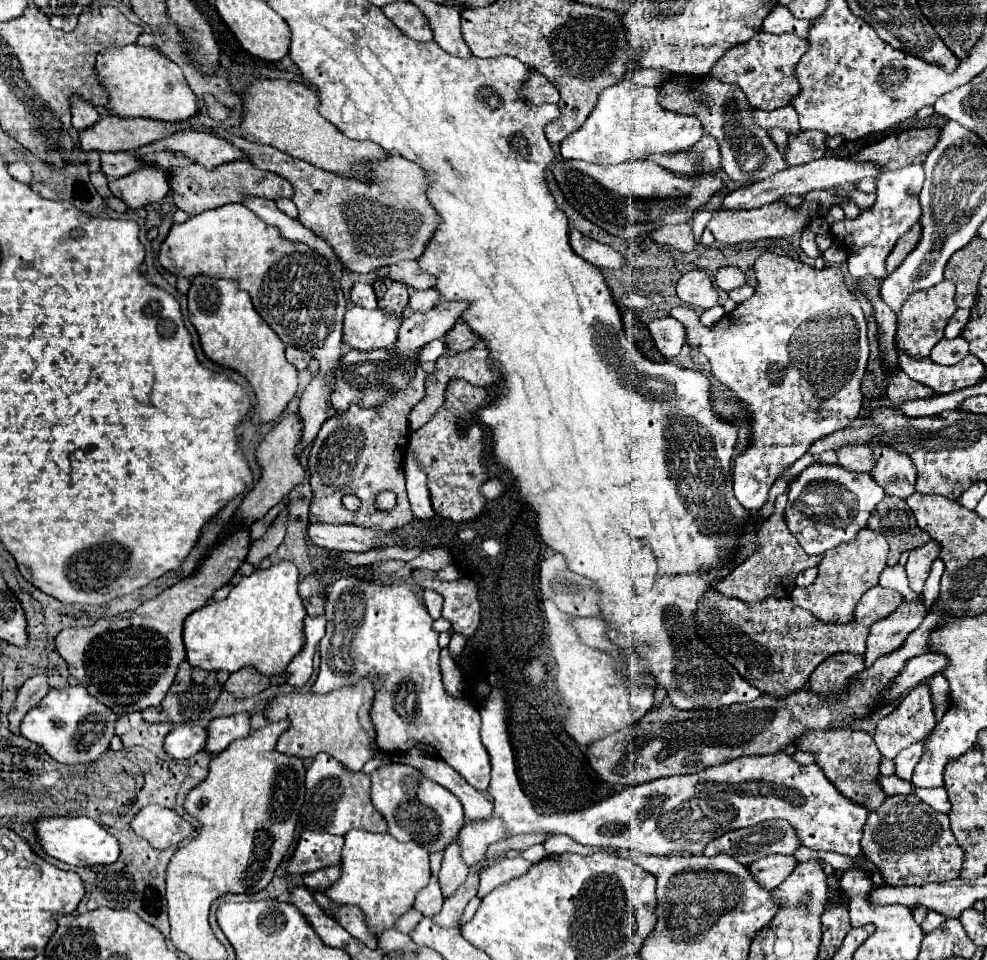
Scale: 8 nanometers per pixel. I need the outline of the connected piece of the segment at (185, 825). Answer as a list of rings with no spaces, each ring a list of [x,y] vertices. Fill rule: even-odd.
[[[158,804],[144,806],[132,818],[130,826],[138,836],[148,840],[150,846],[156,850],[166,850],[172,844],[180,844],[182,840],[194,834],[194,828],[190,822],[186,822],[174,810]]]

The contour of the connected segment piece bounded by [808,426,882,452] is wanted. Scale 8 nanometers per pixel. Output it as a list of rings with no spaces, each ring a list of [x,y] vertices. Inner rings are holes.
[[[858,426],[858,428],[844,428],[840,432],[834,432],[830,436],[824,436],[820,442],[814,442],[808,452],[824,452],[824,450],[836,450],[842,446],[860,446],[872,442],[872,438],[882,436],[878,426]]]

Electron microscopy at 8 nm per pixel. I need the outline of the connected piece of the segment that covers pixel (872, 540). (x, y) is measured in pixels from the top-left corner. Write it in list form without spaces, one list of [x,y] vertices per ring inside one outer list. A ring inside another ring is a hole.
[[[862,528],[852,542],[842,542],[840,546],[828,550],[822,556],[814,584],[806,588],[794,588],[790,600],[800,608],[810,610],[826,624],[848,624],[854,618],[854,608],[862,594],[878,584],[878,576],[886,568],[886,556],[888,542],[870,528]]]

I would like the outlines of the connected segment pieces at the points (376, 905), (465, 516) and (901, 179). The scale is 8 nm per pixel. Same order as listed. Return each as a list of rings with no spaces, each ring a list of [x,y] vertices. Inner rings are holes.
[[[352,830],[344,836],[342,848],[342,874],[340,878],[324,890],[334,908],[358,906],[366,918],[368,930],[378,938],[380,932],[396,928],[396,922],[406,914],[416,894],[430,880],[428,852],[418,842],[400,842],[388,832],[372,834],[364,830]]]
[[[452,380],[448,384],[442,408],[428,424],[416,432],[410,432],[408,440],[408,448],[414,452],[420,470],[428,478],[434,512],[454,522],[476,518],[486,504],[484,496],[480,494],[480,486],[488,480],[486,468],[482,466],[484,430],[474,424],[474,410],[478,410],[482,404],[486,404],[486,388],[476,388],[464,380]],[[464,426],[466,430],[462,430]]]
[[[910,164],[900,170],[884,172],[878,178],[878,200],[872,206],[872,210],[866,210],[856,220],[844,218],[844,222],[838,222],[834,230],[836,242],[840,242],[844,248],[850,250],[848,256],[848,270],[854,278],[860,278],[864,274],[876,274],[878,278],[886,276],[886,256],[892,252],[894,244],[900,236],[904,236],[922,216],[922,208],[918,202],[920,190],[924,182],[924,168],[920,164]]]

